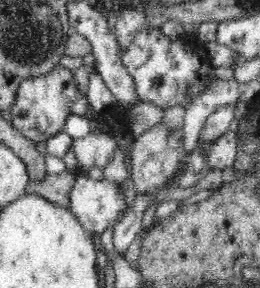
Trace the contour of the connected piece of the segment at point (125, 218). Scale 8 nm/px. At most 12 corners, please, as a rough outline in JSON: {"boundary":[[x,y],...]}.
{"boundary":[[154,194],[136,195],[114,225],[116,253],[125,253],[141,230],[143,211]]}

